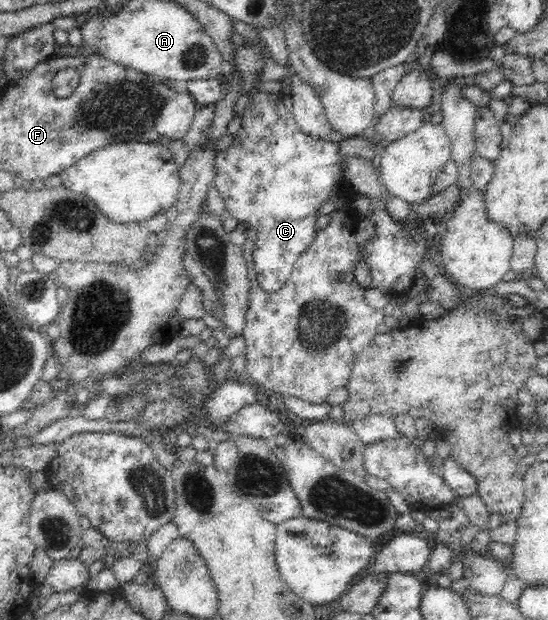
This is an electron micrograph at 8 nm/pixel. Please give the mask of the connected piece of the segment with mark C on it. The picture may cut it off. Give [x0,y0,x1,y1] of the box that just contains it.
[213,90,348,291]

